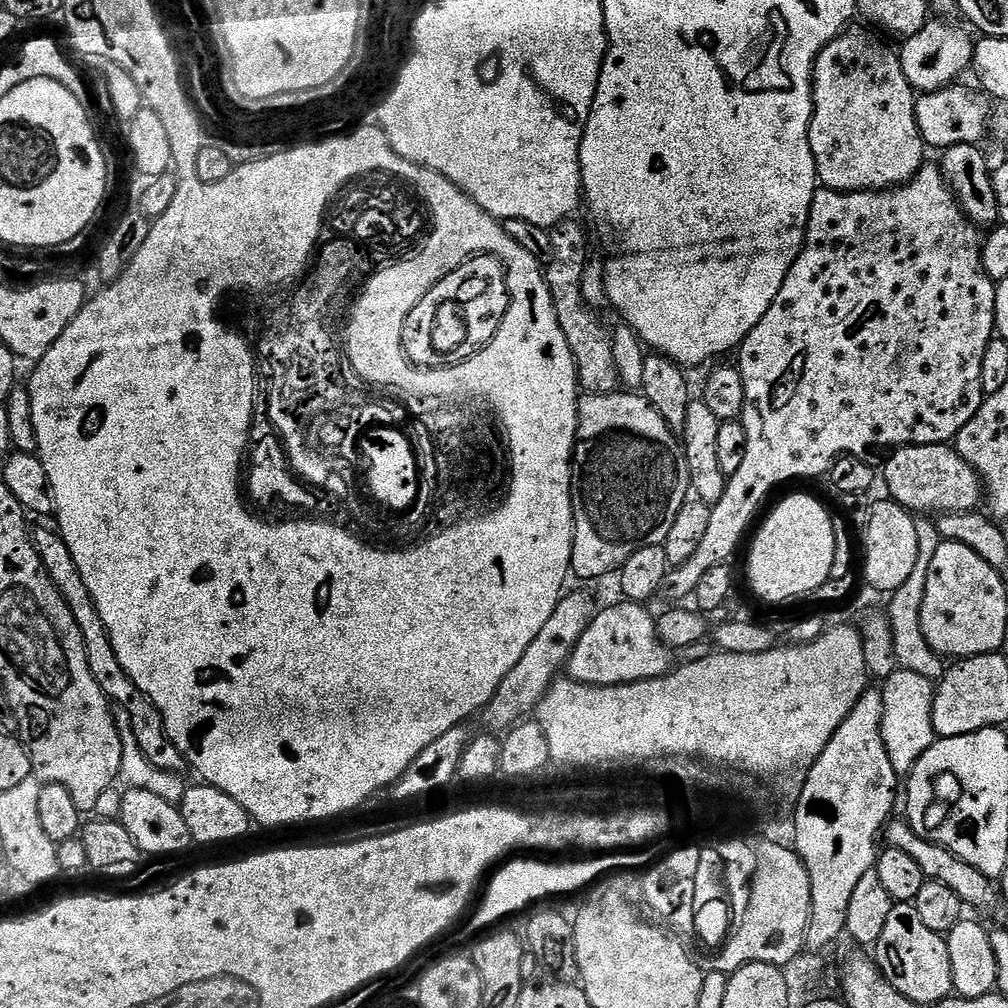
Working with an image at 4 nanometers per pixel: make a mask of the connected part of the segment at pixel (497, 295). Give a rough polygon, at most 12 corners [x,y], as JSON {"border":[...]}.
{"border":[[496,257],[464,261],[406,316],[415,367],[468,360],[508,315]]}

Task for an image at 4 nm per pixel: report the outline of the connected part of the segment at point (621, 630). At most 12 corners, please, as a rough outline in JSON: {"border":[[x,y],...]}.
{"border":[[643,603],[597,611],[566,665],[596,688],[673,667]]}

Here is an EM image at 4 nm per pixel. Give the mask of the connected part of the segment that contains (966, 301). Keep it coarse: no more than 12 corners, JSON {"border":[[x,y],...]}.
{"border":[[935,163],[821,187],[740,343],[746,458],[684,602],[772,488],[948,444],[996,284]]}

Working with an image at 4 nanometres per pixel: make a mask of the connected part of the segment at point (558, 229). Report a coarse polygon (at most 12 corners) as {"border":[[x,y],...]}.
{"border":[[551,229],[546,279],[589,396],[621,387],[609,329],[582,298],[584,232]]}

